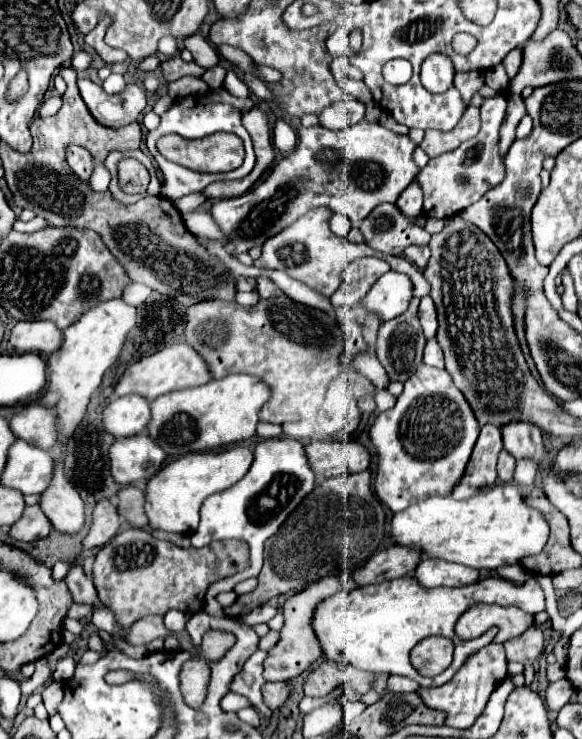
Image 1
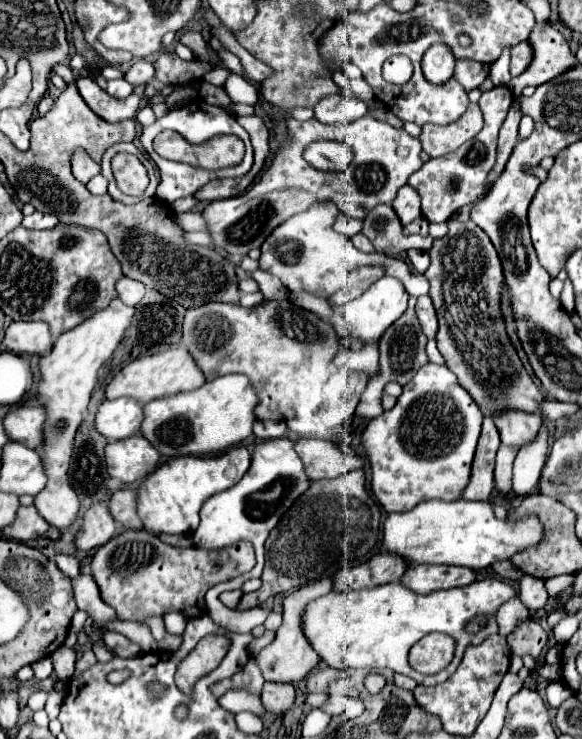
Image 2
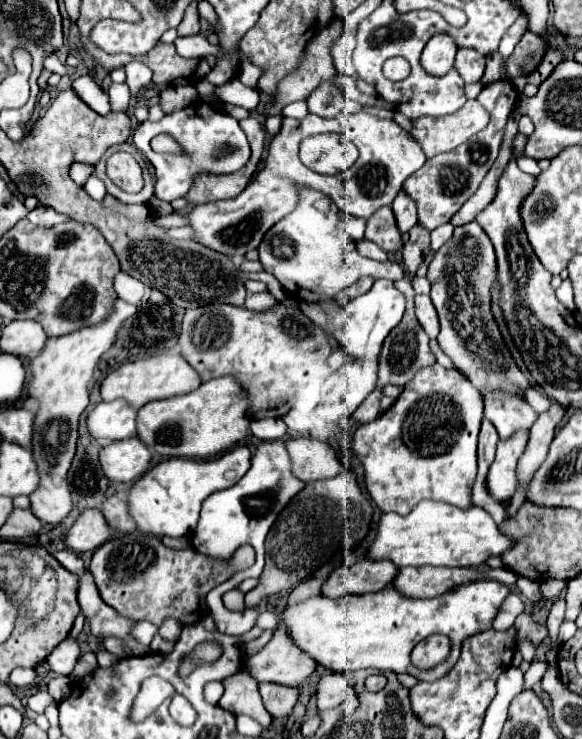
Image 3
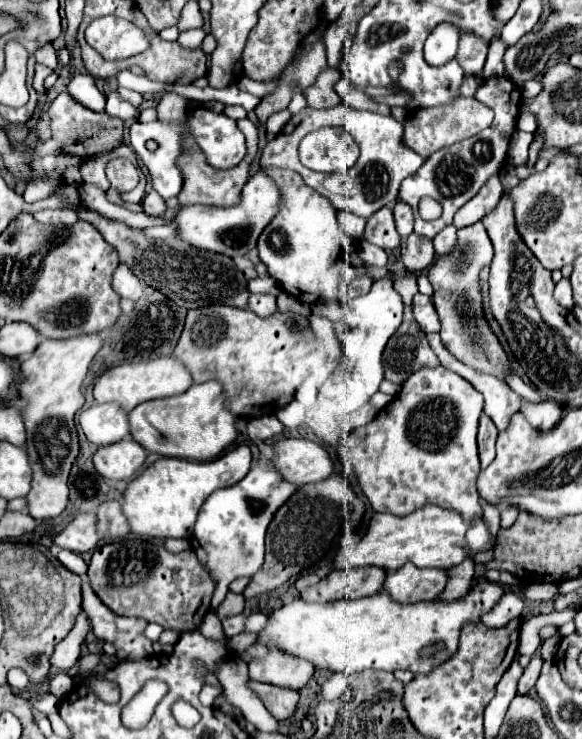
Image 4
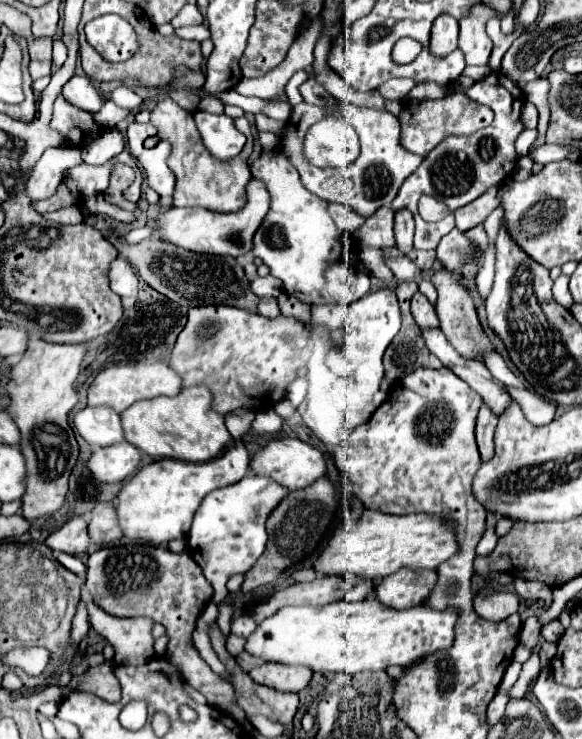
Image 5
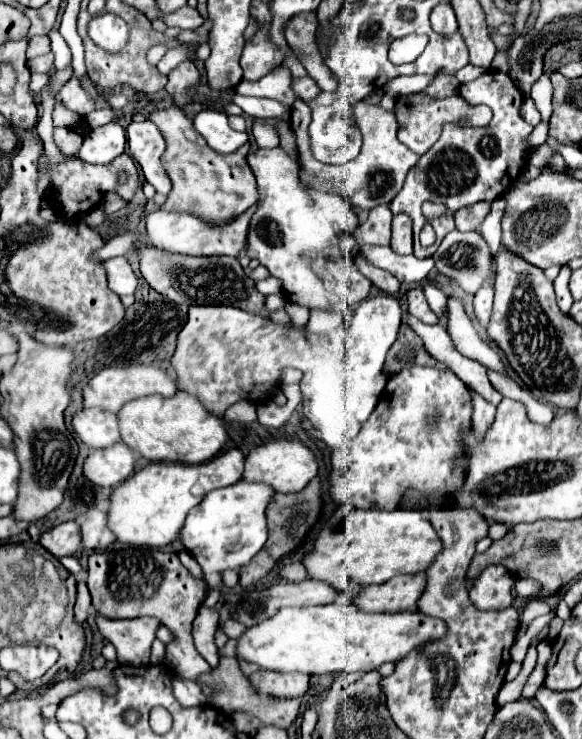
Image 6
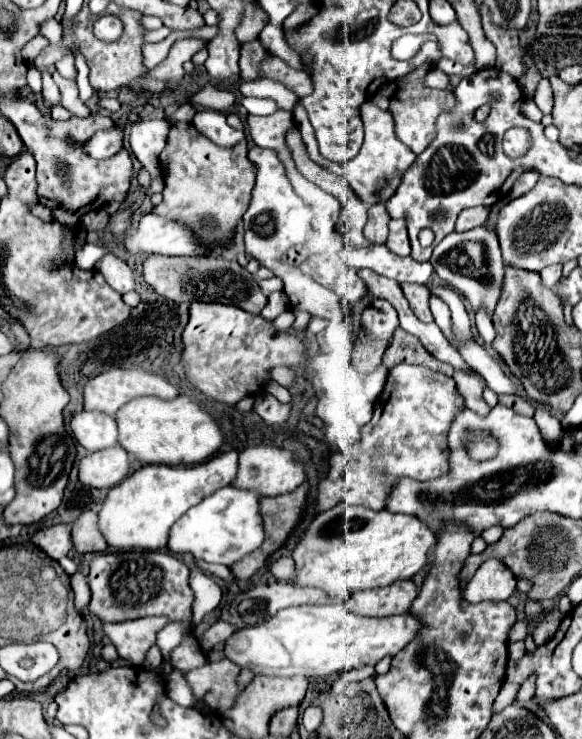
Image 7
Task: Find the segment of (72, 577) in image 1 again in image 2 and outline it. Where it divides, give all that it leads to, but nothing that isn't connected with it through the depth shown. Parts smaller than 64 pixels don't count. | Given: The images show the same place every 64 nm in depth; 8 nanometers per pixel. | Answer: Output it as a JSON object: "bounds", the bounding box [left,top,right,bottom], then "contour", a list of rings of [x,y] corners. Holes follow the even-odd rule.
{"bounds":[72,574,116,628],"contour":[[[78,574],[76,578],[72,578],[72,590],[74,590],[74,600],[76,600],[78,608],[86,610],[98,628],[102,628],[104,622],[116,618],[114,610],[102,602],[102,598],[98,594],[98,586],[92,576]]]}

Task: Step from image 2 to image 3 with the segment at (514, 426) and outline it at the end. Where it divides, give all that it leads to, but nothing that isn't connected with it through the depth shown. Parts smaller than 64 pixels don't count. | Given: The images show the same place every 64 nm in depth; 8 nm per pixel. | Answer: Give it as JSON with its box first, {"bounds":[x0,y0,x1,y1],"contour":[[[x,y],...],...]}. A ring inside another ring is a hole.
{"bounds":[484,392,538,440],"contour":[[[492,392],[484,400],[484,416],[496,426],[500,438],[508,440],[520,430],[530,430],[538,418],[538,412],[534,412],[518,396]]]}

